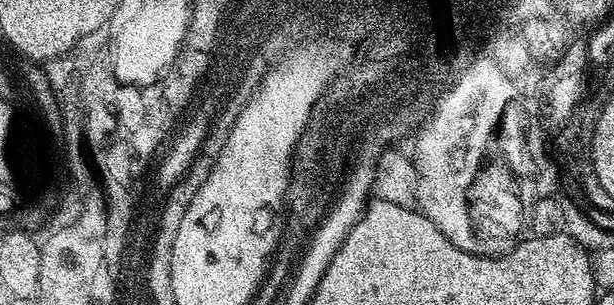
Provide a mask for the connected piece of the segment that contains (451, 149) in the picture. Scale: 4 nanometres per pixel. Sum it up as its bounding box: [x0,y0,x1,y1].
[416,56,527,258]

